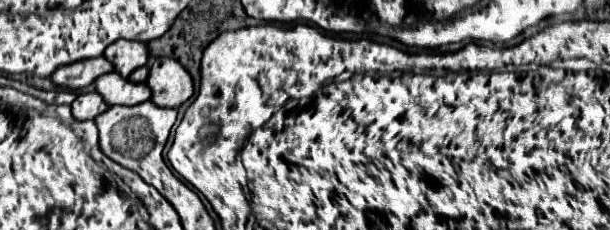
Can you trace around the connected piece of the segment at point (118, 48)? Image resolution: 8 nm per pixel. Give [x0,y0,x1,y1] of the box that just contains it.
[104,40,148,78]

